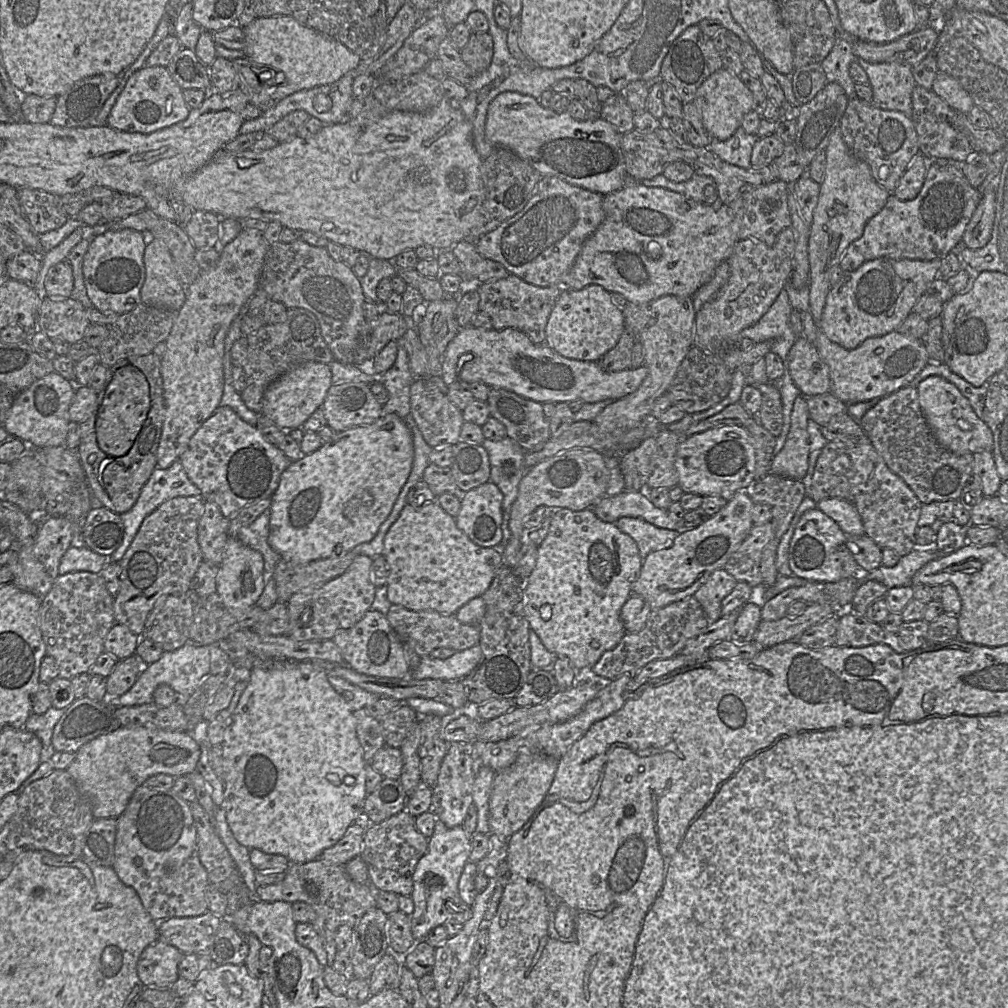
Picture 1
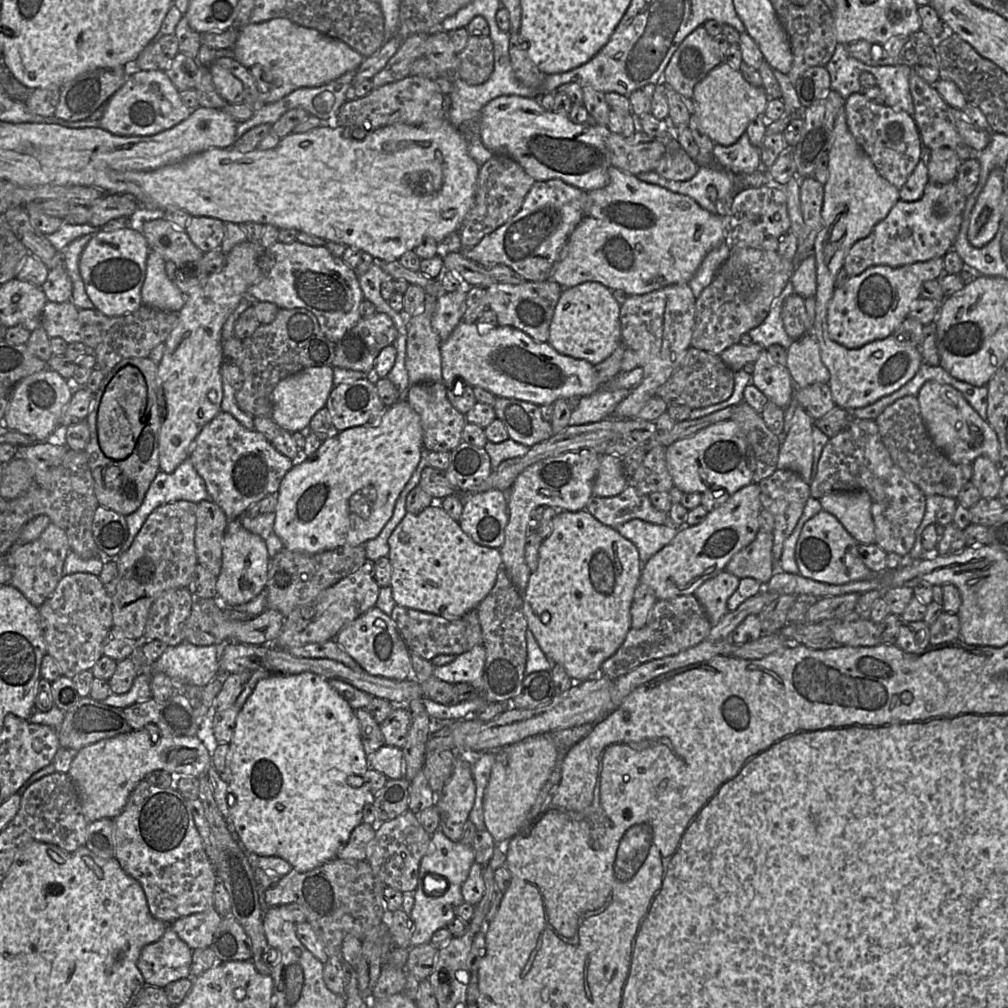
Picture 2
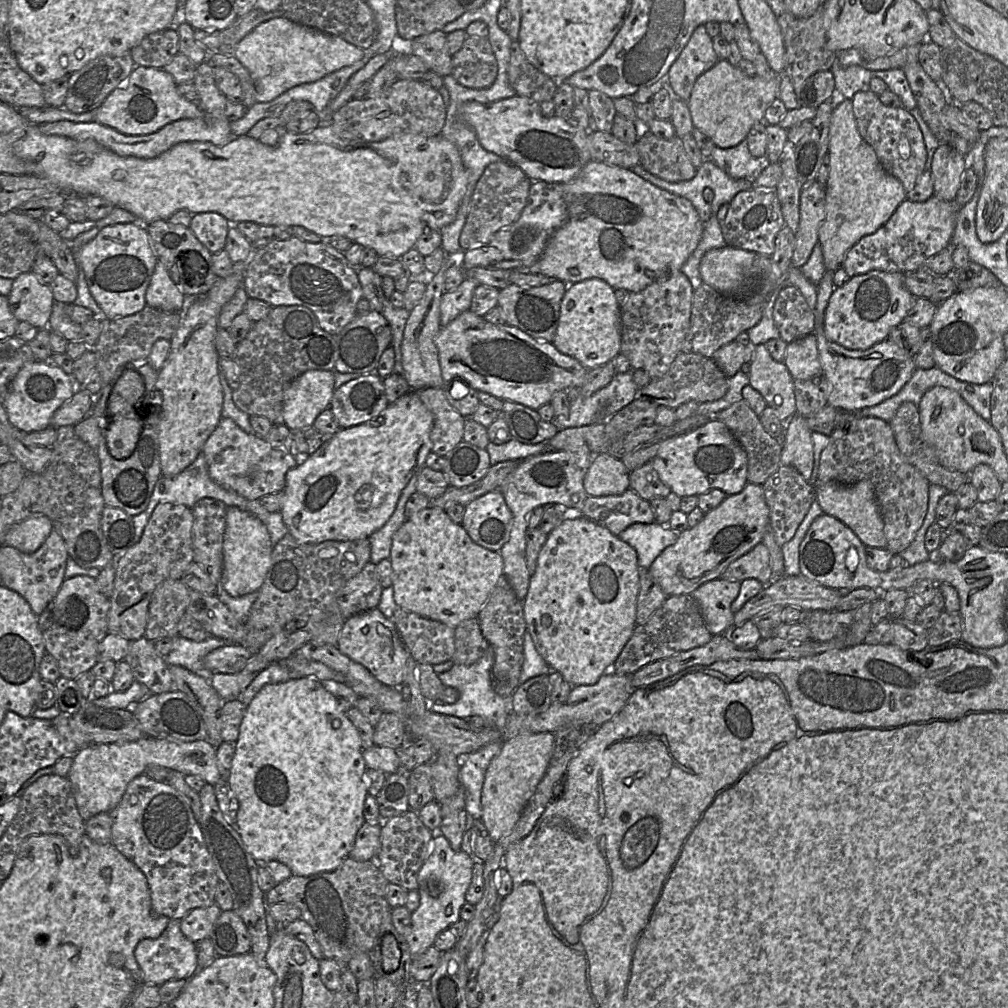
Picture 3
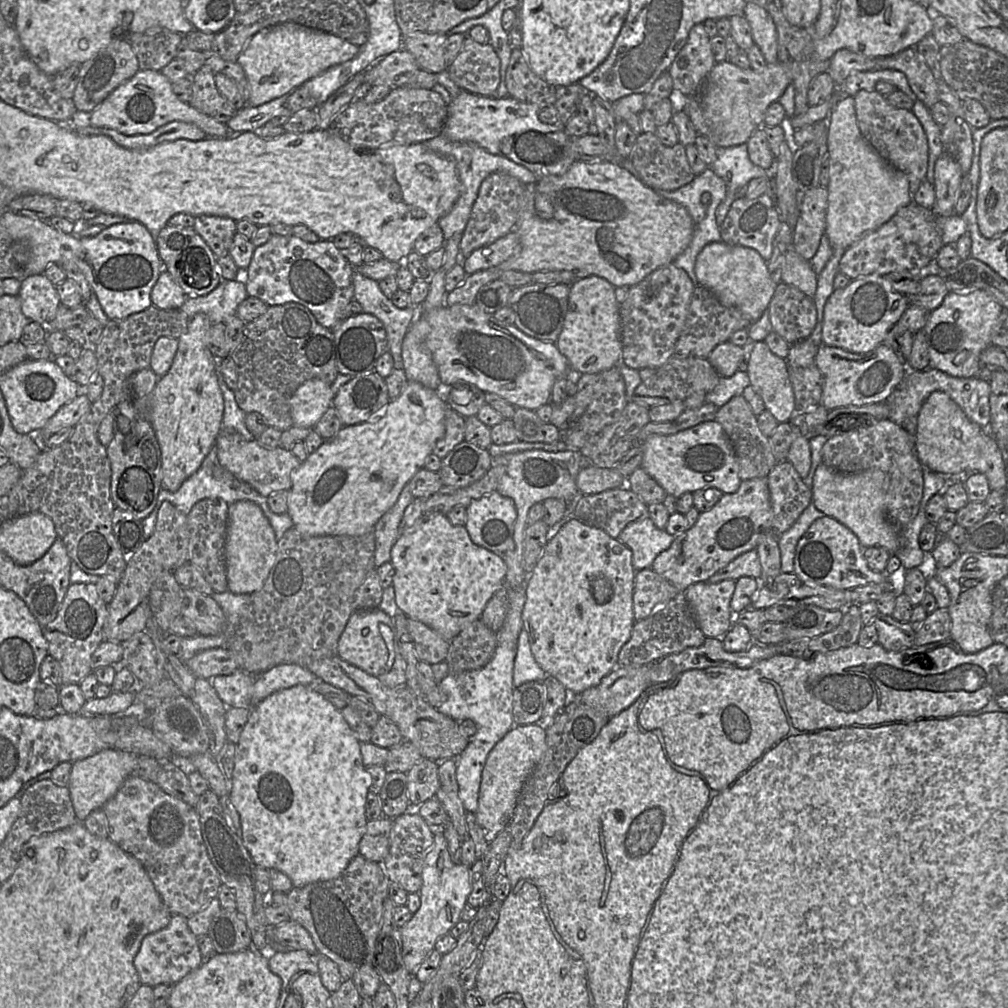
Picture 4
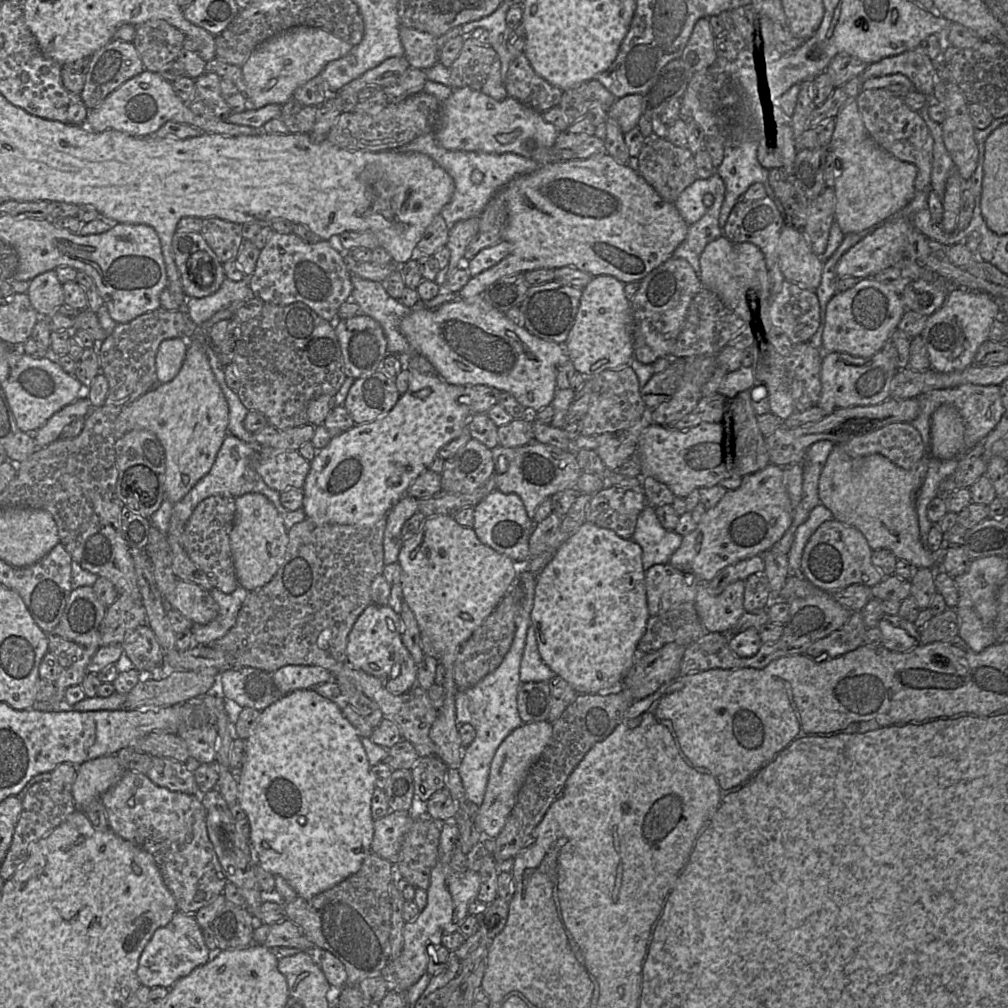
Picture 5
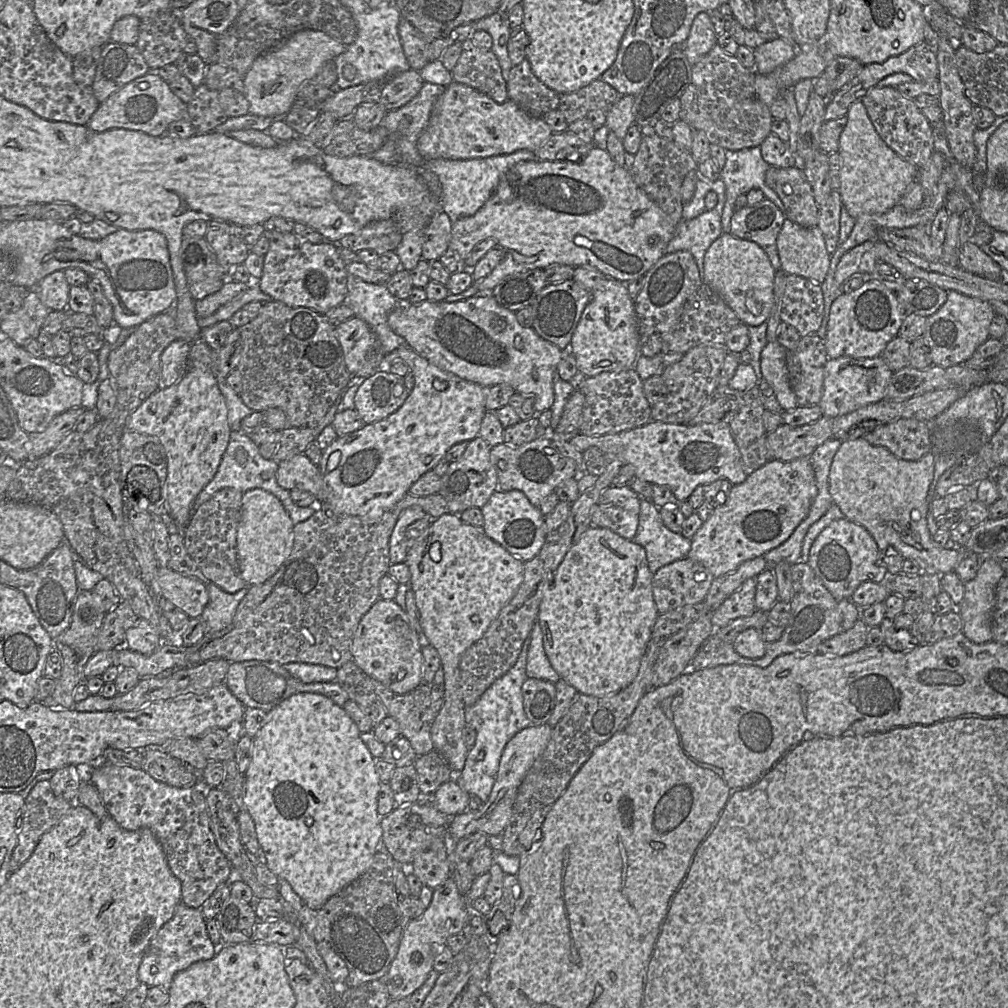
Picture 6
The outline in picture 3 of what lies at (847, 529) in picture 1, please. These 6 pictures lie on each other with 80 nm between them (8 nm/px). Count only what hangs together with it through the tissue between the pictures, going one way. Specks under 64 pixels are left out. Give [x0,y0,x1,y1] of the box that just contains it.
[816,480,886,548]

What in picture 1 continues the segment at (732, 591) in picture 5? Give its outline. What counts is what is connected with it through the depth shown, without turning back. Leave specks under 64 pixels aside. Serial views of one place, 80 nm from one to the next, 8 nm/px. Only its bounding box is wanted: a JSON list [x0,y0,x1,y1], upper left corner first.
[693,568,737,622]

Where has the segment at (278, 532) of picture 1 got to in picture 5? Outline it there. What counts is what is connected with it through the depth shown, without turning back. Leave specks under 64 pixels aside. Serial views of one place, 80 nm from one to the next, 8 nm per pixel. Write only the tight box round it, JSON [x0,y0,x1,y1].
[303,368,474,527]

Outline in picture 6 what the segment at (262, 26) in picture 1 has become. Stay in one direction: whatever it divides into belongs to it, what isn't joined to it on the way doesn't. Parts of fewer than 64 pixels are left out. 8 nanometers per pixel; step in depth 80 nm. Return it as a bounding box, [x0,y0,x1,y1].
[244,30,346,119]

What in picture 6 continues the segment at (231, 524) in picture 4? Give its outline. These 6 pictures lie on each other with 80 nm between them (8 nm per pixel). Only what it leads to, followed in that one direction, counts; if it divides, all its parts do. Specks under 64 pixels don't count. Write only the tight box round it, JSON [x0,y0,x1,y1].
[237,488,293,586]

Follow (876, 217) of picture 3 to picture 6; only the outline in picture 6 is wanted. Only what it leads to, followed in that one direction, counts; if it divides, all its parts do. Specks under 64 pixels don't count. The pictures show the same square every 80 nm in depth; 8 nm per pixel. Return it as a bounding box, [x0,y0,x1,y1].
[839,102,918,219]

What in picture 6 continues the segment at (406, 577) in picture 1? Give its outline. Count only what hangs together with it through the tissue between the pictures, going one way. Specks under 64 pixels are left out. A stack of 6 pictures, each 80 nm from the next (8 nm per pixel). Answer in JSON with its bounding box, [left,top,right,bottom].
[404,513,524,774]

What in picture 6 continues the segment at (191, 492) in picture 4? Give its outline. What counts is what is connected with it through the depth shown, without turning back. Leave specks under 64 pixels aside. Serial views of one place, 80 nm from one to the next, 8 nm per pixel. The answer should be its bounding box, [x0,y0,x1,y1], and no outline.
[193,431,314,525]

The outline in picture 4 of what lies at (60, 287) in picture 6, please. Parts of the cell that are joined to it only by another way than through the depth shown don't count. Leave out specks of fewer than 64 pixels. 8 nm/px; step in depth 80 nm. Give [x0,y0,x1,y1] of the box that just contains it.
[18,274,61,326]

